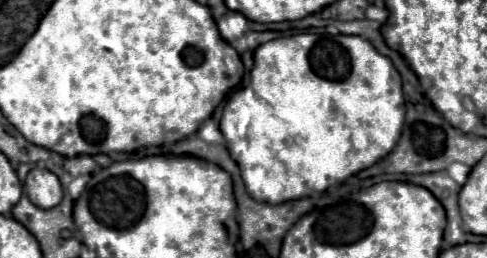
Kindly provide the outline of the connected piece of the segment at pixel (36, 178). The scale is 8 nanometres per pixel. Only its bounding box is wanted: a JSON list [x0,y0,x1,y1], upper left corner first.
[25,167,63,209]

